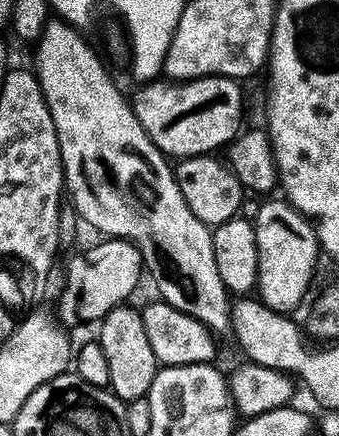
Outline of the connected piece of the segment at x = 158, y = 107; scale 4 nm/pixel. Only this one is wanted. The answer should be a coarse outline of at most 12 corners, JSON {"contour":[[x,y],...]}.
{"contour":[[229,76],[158,78],[131,96],[166,157],[207,156],[242,131]]}

